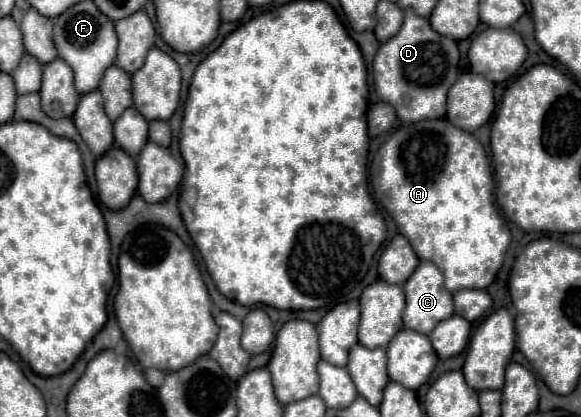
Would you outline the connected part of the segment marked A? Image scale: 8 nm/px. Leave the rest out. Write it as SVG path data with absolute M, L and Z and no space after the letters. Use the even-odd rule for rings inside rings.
M425 119L399 127L371 161L371 187L377 201L397 223L399 233L409 239L417 257L435 263L443 271L447 291L484 290L493 283L511 243L511 231L493 201L493 177L487 153L471 133L453 127L447 119Z

